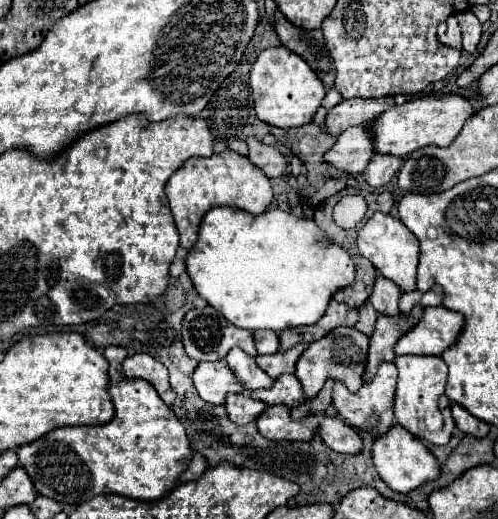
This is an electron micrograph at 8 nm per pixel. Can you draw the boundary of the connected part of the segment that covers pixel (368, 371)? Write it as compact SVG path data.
M415 306L409 314L403 316L379 316L373 334L369 336L369 356L367 356L367 366L365 366L365 374L363 374L363 382L373 380L377 366L385 360L393 362L395 352L393 346L395 342L409 332L409 328L413 328L417 324L417 320L421 320L423 316L423 308Z

